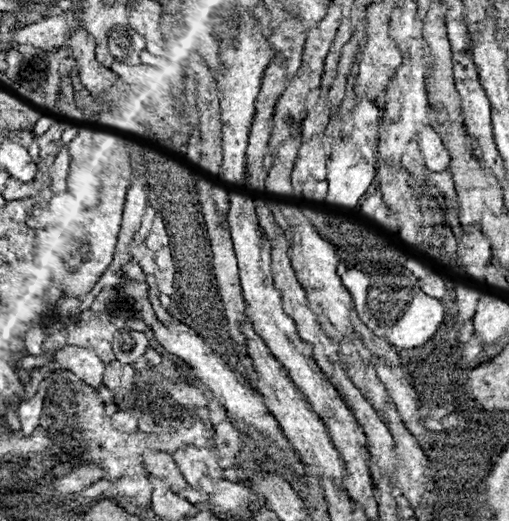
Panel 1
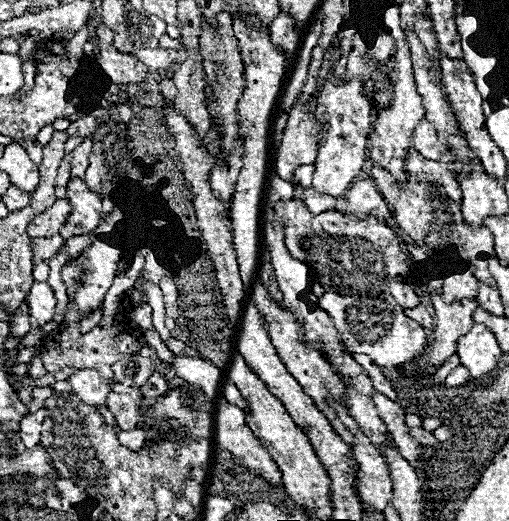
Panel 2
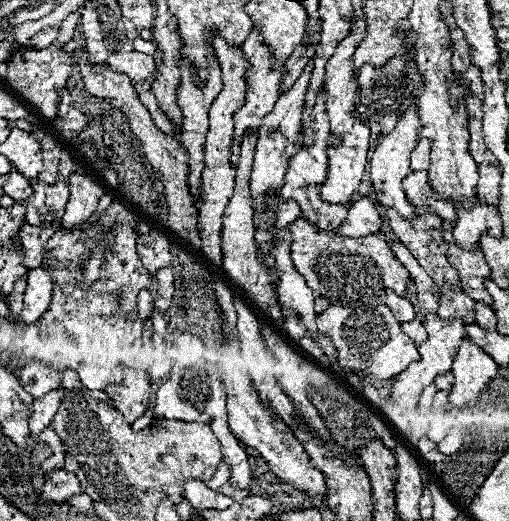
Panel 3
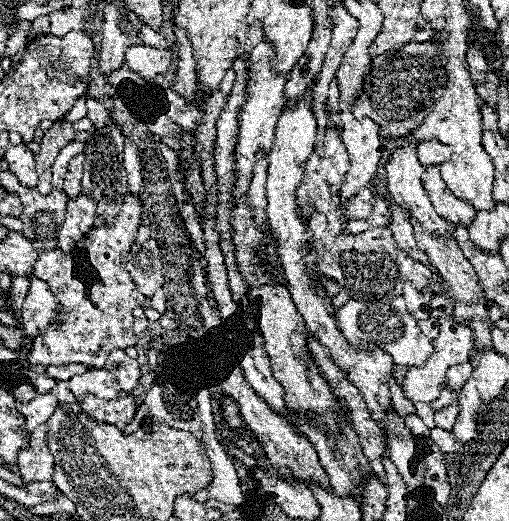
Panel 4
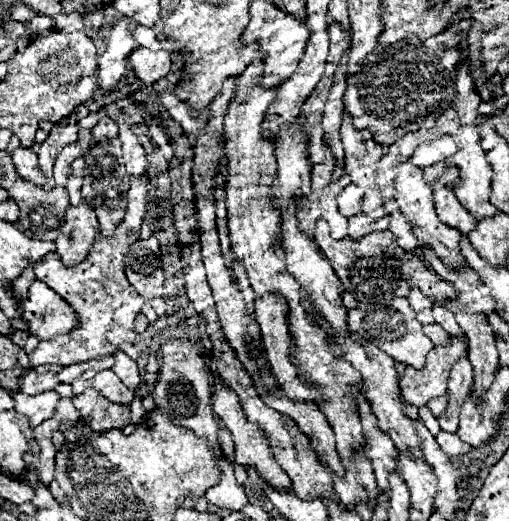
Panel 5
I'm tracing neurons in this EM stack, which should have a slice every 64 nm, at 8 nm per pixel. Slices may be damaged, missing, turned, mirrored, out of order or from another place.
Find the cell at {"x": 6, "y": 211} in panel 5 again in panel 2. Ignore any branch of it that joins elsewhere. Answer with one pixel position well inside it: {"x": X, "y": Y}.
{"x": 15, "y": 201}

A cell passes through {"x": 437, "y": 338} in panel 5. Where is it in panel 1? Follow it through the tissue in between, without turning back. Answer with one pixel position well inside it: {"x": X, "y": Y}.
{"x": 434, "y": 286}

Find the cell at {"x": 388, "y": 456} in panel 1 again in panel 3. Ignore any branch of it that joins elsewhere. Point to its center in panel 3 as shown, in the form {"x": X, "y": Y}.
{"x": 410, "y": 484}

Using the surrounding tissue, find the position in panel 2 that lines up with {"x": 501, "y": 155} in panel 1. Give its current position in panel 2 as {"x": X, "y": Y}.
{"x": 497, "y": 146}

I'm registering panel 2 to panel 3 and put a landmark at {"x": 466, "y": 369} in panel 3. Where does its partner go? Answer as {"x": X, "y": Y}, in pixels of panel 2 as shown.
{"x": 474, "y": 360}

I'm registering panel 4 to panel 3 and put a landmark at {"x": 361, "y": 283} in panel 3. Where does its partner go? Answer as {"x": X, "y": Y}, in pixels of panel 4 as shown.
{"x": 375, "y": 275}

